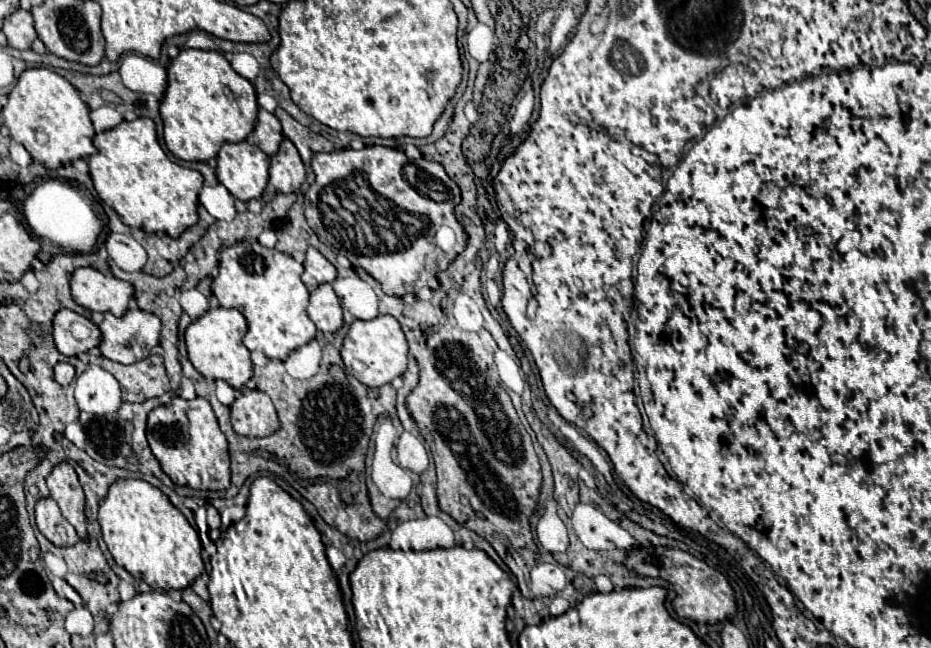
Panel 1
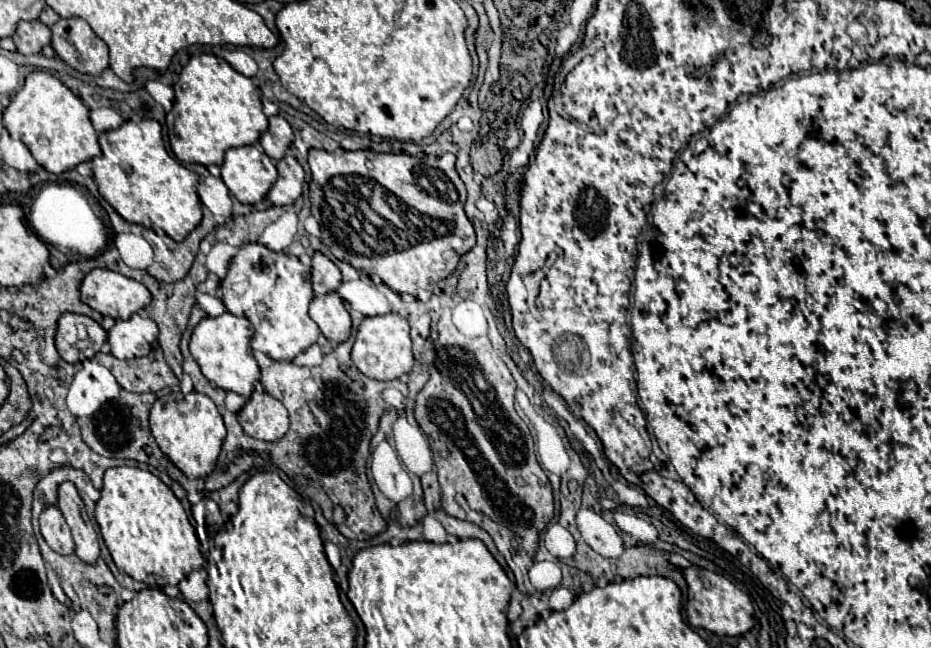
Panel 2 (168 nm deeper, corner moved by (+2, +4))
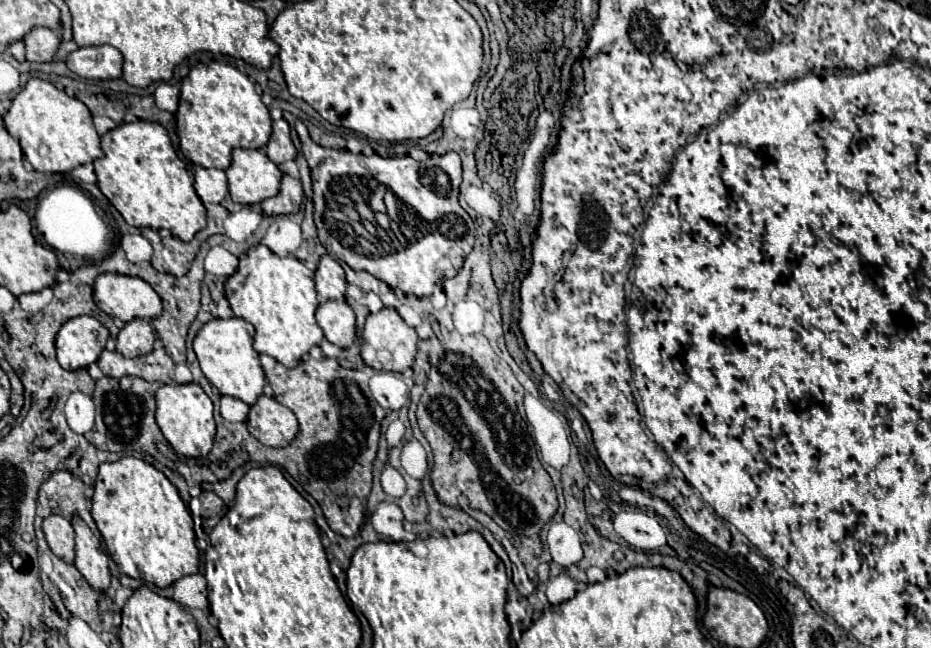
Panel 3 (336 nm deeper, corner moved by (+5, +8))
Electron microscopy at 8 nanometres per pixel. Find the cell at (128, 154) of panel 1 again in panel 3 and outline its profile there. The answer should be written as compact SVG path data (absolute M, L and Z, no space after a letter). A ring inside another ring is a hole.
M124 123L102 137L104 157L94 161L98 187L122 213L128 225L168 229L182 241L192 241L206 227L206 209L196 195L194 173L178 157L168 131L160 123Z

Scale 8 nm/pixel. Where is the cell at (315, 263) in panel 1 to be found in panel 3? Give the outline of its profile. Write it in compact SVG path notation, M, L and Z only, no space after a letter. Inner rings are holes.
M324 255L316 269L316 291L318 297L328 299L344 299L346 295L346 275L336 259Z

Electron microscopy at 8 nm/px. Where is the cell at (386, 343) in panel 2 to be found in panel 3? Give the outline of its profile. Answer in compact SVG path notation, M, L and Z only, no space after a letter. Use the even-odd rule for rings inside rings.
M384 307L382 311L370 315L366 319L364 331L362 331L362 359L366 365L382 371L392 371L392 373L402 373L404 369L412 367L414 357L416 357L416 347L418 335L412 327L406 325L406 321L398 315L396 309Z

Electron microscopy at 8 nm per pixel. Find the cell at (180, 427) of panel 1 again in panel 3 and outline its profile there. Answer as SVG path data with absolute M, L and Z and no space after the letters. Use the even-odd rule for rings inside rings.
M196 383L186 385L162 385L156 391L156 421L162 435L176 449L176 453L186 457L204 457L212 449L216 425L212 417L212 401L204 389Z

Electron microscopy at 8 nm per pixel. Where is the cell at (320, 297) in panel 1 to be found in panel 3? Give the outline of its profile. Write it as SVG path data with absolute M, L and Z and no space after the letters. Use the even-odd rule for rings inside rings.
M324 301L316 311L316 321L324 337L340 349L348 349L354 343L356 319L346 301Z

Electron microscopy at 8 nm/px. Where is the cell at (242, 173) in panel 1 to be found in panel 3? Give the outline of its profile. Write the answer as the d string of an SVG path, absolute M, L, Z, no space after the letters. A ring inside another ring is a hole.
M234 149L226 177L232 201L254 205L280 191L282 171L258 149Z

